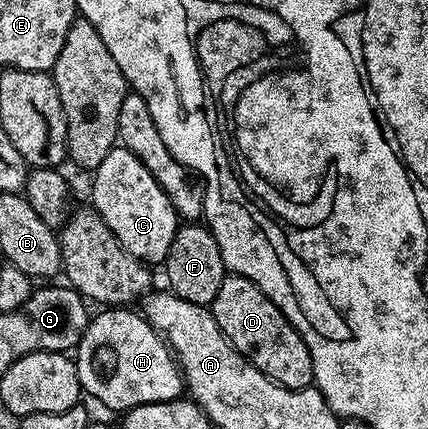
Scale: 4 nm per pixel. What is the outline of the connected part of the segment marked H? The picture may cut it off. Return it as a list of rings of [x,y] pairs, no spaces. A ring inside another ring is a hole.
[[[107,307],[96,317],[94,314],[73,350],[73,360],[80,390],[86,396],[88,393],[96,397],[107,409],[126,411],[138,405],[173,401],[185,389],[183,372],[163,335],[147,322],[142,312],[127,307]]]

